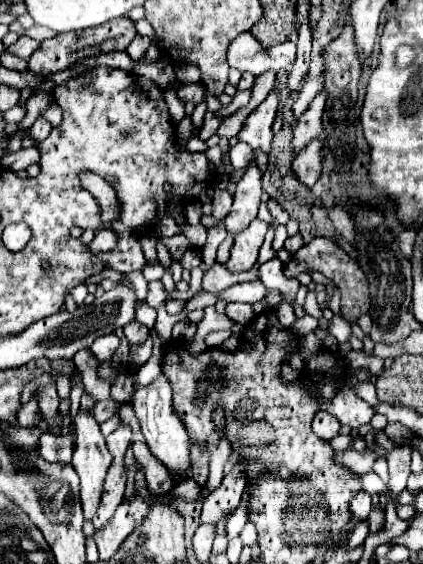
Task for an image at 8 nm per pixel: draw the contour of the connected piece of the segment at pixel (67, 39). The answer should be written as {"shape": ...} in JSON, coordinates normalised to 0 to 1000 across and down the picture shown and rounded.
{"shape":[[[305,30],[267,34],[258,41],[243,41],[239,48],[220,48],[220,55],[187,55],[187,59],[173,55],[173,59],[130,62],[121,69],[106,69],[92,80],[92,87],[73,98],[69,126],[121,133],[121,129],[139,129],[149,122],[163,122],[168,115],[177,115],[187,105],[201,105],[201,101],[220,101],[220,98],[234,98],[234,94],[296,90],[305,83],[305,76],[319,69],[319,62],[324,62],[324,55],[319,55],[314,37]]]}

